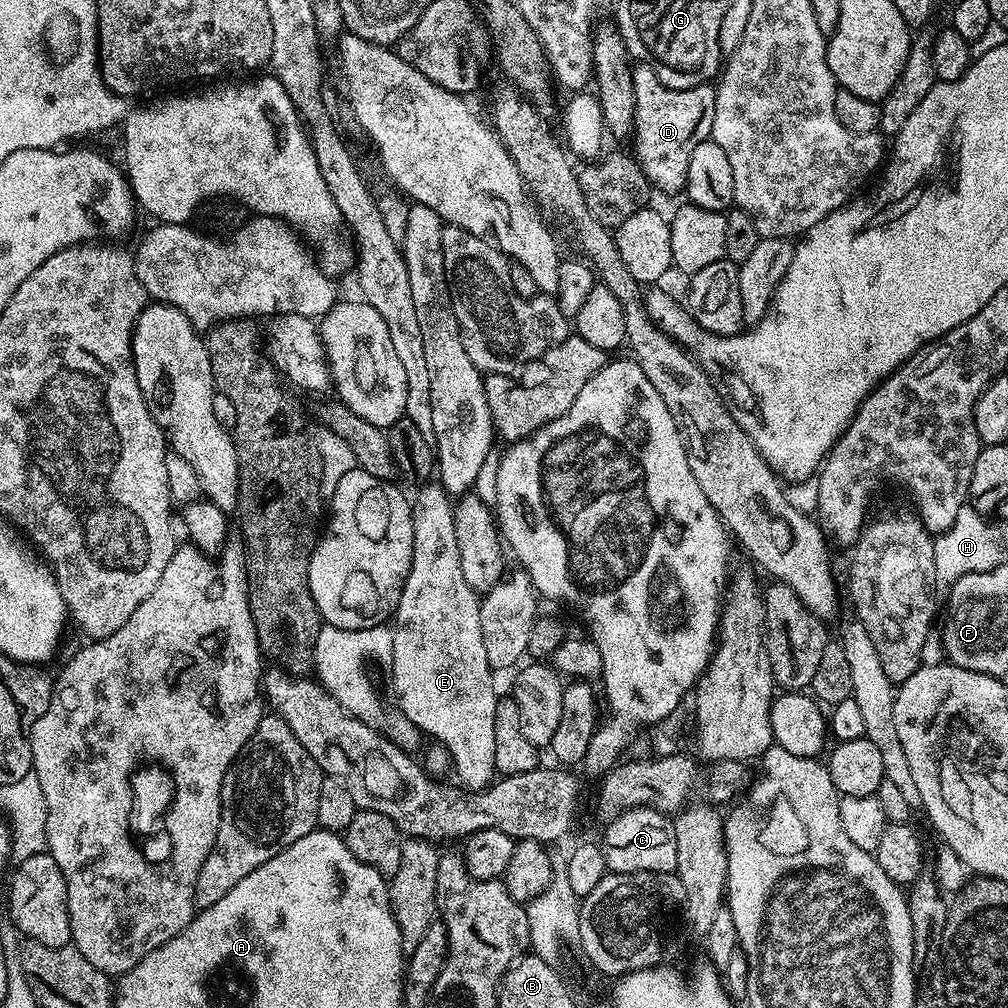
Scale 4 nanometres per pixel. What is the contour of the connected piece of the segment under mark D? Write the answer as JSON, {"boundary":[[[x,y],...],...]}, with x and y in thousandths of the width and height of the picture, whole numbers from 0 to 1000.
{"boundary":[[[641,62],[627,67],[631,121],[629,158],[639,171],[644,184],[655,190],[671,190],[679,187],[685,153],[692,141],[703,138],[708,121],[710,89],[705,82],[688,87],[663,87],[645,69]]]}

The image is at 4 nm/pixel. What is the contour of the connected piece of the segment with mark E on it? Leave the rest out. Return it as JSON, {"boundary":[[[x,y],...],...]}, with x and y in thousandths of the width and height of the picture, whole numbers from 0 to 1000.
{"boundary":[[[425,478],[420,481],[421,484],[414,490],[413,496],[408,497],[409,502],[409,521],[411,522],[411,542],[409,543],[409,557],[407,558],[407,569],[401,578],[399,585],[399,593],[393,602],[393,610],[391,612],[391,622],[389,623],[389,654],[387,662],[389,662],[389,683],[397,689],[396,709],[404,712],[412,720],[416,722],[422,731],[427,731],[432,737],[439,738],[443,742],[447,750],[447,761],[450,763],[450,769],[456,774],[455,777],[464,784],[479,784],[493,773],[494,767],[492,757],[490,756],[490,708],[492,707],[492,695],[494,688],[492,688],[492,679],[488,676],[490,665],[484,659],[484,650],[482,649],[482,637],[478,629],[478,617],[476,616],[476,596],[477,592],[462,577],[462,573],[458,573],[458,562],[454,554],[453,535],[450,534],[450,507],[449,497],[444,490],[437,483],[436,479]]]}

